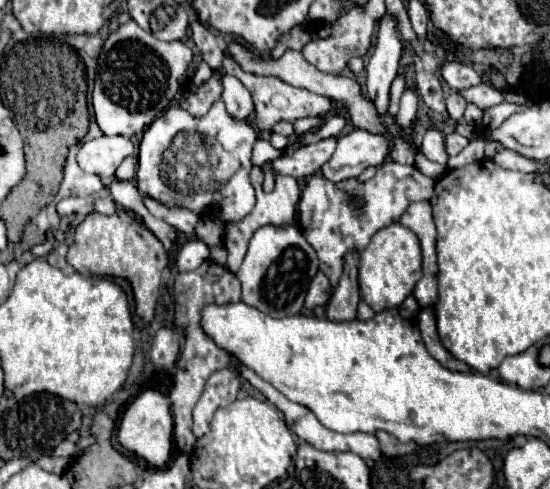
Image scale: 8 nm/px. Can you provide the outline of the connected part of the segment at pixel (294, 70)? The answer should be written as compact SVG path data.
M231 44L229 46L229 54L235 58L235 62L245 70L245 72L251 72L251 74L259 74L259 76L279 76L283 82L291 84L291 86L297 86L297 88L307 88L309 92L315 92L315 94L321 94L329 100L335 100L335 102L341 102L349 114L349 120L355 128L361 128L361 130L367 130L367 132L385 132L385 126L381 124L381 118L377 116L377 110L373 108L373 102L367 100L361 92L361 86L355 78L347 78L347 76L333 76L333 74L325 74L325 72L319 72L313 64L309 64L301 52L295 52L295 50L287 50L283 54L283 58L279 60L255 60L255 54L249 52L247 48L243 48L241 44Z

